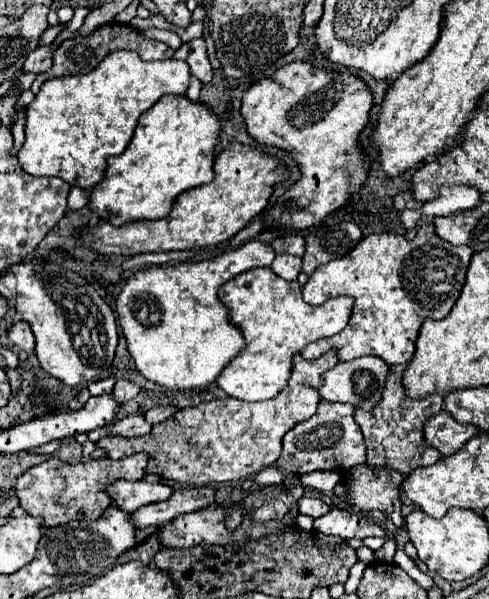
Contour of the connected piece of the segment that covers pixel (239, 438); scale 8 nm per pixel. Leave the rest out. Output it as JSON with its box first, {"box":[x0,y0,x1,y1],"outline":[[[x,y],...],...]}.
{"box":[97,351,337,487],"outline":[[[333,351],[313,361],[305,361],[301,355],[295,355],[287,389],[283,389],[273,399],[257,403],[237,401],[231,397],[213,399],[209,403],[177,411],[173,417],[155,425],[151,433],[143,437],[103,437],[97,441],[97,449],[103,449],[109,459],[119,459],[143,451],[149,455],[147,473],[193,487],[245,479],[273,465],[279,459],[279,445],[283,435],[297,423],[315,415],[319,405],[319,385],[323,385],[323,373],[329,371],[335,363],[337,357]]]}

